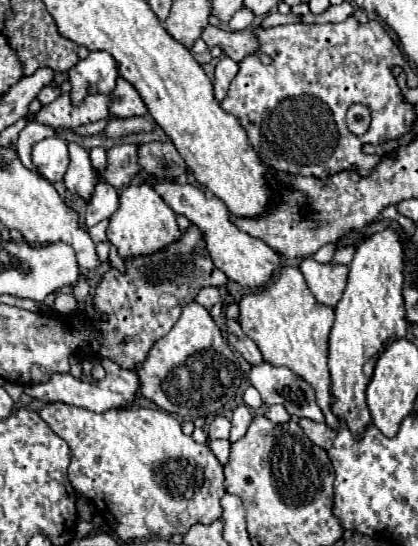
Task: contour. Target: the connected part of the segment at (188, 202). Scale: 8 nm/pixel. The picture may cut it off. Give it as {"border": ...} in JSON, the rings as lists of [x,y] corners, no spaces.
{"border":[[[155,179],[155,191],[159,191],[163,195],[163,199],[167,199],[167,205],[175,211],[185,215],[191,223],[195,223],[207,241],[207,251],[213,259],[213,263],[231,279],[237,281],[241,287],[247,289],[259,289],[263,287],[273,273],[279,269],[281,265],[281,257],[261,239],[255,239],[243,231],[239,231],[231,219],[229,219],[229,209],[225,207],[223,201],[215,199],[215,197],[207,197],[201,189],[193,187],[193,185],[179,185],[177,181],[167,181],[167,179]]]}

